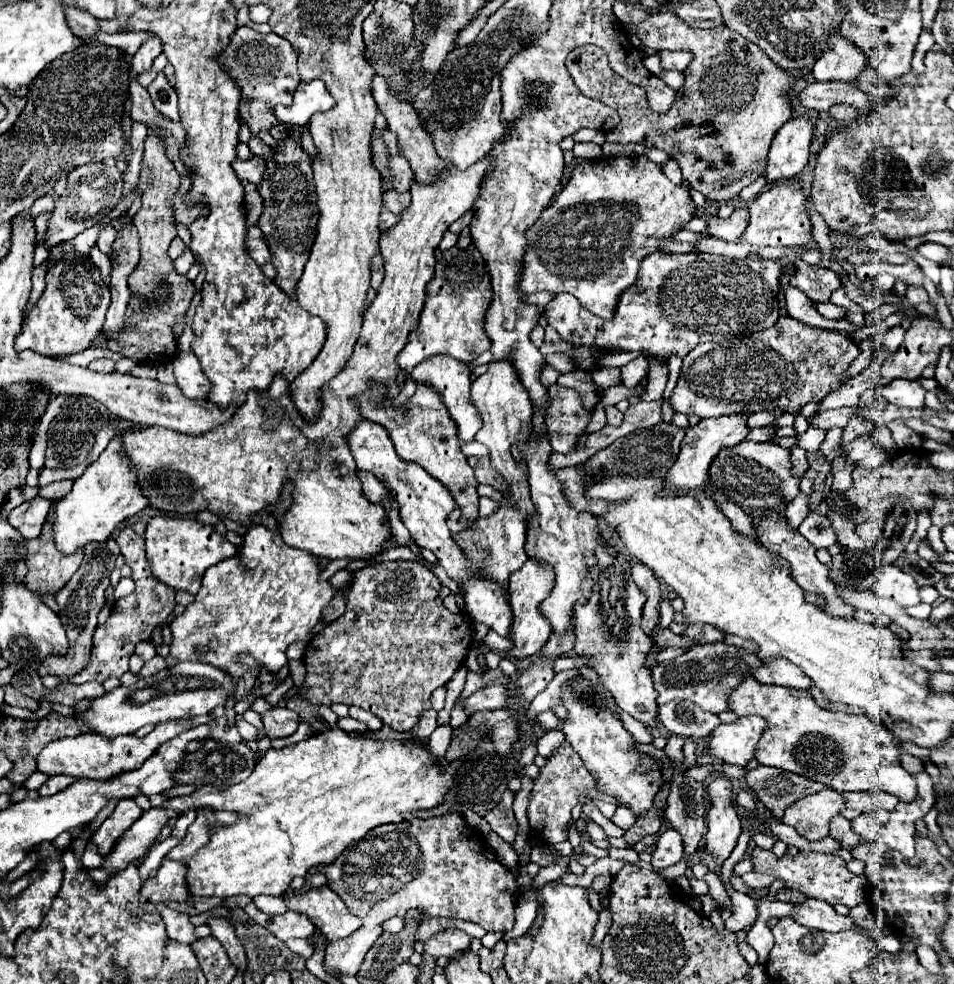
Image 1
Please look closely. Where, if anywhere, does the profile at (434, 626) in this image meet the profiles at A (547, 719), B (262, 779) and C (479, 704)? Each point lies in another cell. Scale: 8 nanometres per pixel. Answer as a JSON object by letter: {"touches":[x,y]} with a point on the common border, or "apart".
{"A":"apart","B":{"touches":[322,731]},"C":"apart"}

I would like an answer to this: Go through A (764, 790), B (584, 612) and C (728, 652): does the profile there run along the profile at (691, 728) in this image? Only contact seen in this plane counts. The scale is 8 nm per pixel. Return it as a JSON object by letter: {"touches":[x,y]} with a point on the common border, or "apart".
{"A":"apart","B":{"touches":[657,713]},"C":{"touches":[690,701]}}

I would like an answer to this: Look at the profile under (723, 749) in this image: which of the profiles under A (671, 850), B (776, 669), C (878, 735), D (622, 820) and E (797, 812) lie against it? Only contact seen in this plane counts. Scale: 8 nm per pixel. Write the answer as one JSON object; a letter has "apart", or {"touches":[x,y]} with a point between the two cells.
{"A":"apart","B":"apart","C":{"touches":[764,730]},"D":"apart","E":"apart"}

